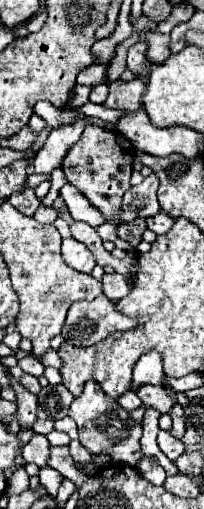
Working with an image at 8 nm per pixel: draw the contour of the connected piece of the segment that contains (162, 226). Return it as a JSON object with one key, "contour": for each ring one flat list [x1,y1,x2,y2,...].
{"contour":[[160,211,158,215,148,217,148,219,146,219,146,225,148,225,148,229,154,231,156,235,164,235,164,233,168,233,170,227,174,225,174,219,172,219,170,215,166,215,166,213]]}

